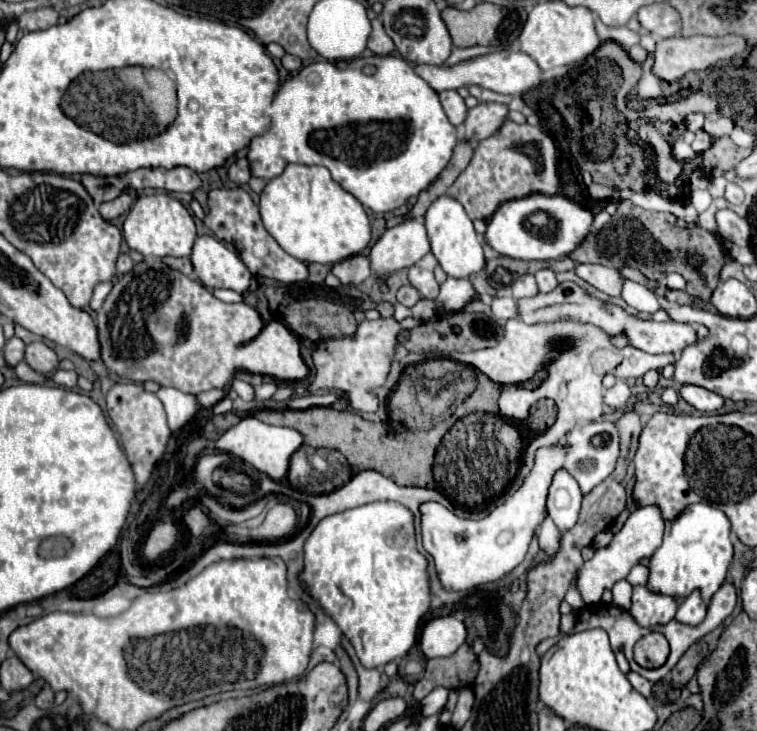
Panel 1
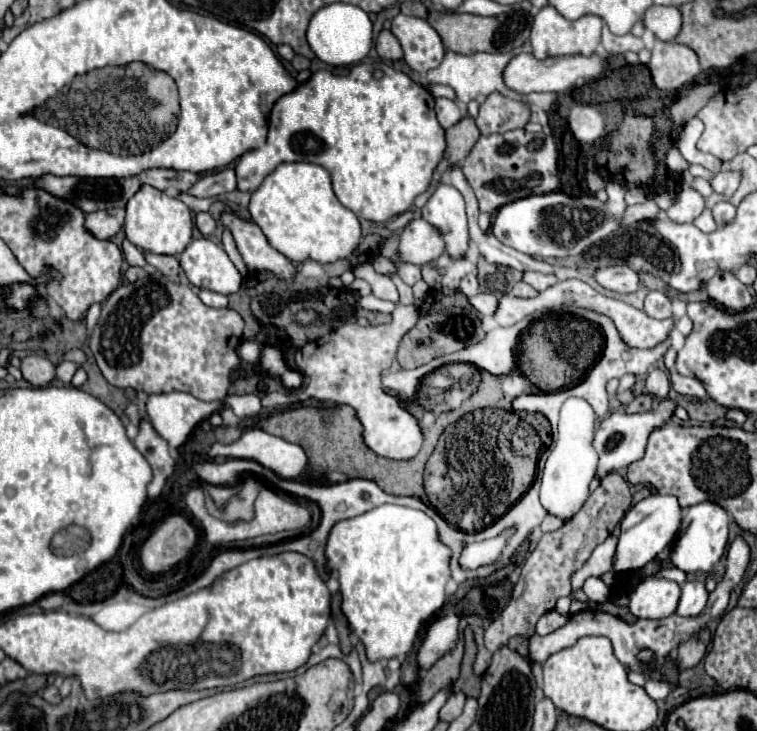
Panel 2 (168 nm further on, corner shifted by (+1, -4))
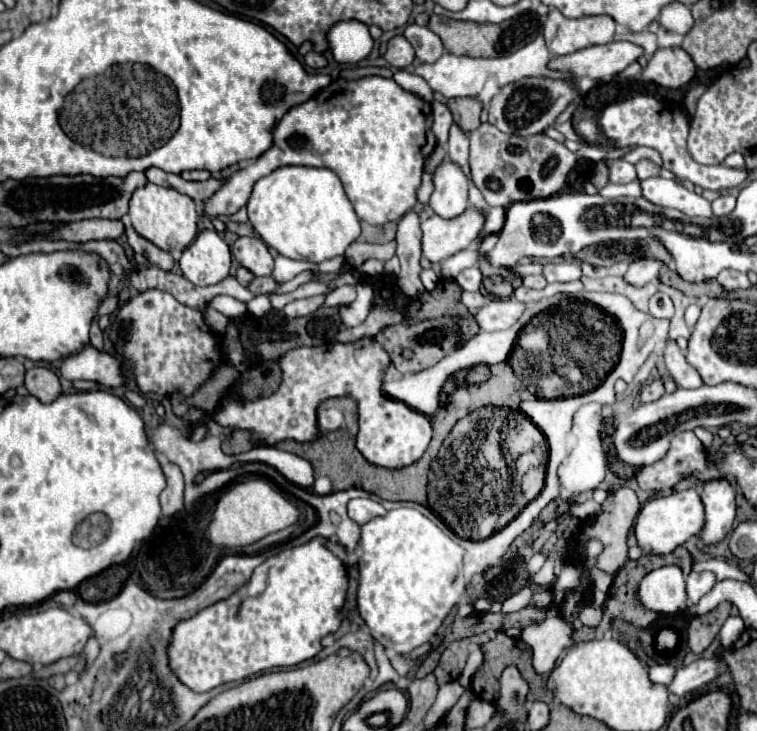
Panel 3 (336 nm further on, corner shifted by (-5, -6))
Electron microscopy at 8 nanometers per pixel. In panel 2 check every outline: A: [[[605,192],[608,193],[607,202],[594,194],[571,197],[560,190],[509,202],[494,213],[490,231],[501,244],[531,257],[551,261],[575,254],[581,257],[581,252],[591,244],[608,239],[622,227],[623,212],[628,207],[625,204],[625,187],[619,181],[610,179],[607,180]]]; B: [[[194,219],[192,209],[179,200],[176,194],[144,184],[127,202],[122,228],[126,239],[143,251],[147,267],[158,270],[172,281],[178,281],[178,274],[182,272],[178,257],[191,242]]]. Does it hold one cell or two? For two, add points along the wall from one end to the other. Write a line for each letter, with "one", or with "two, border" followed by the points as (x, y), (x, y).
A: one
B: two, border (143, 251), (153, 251), (177, 257)

